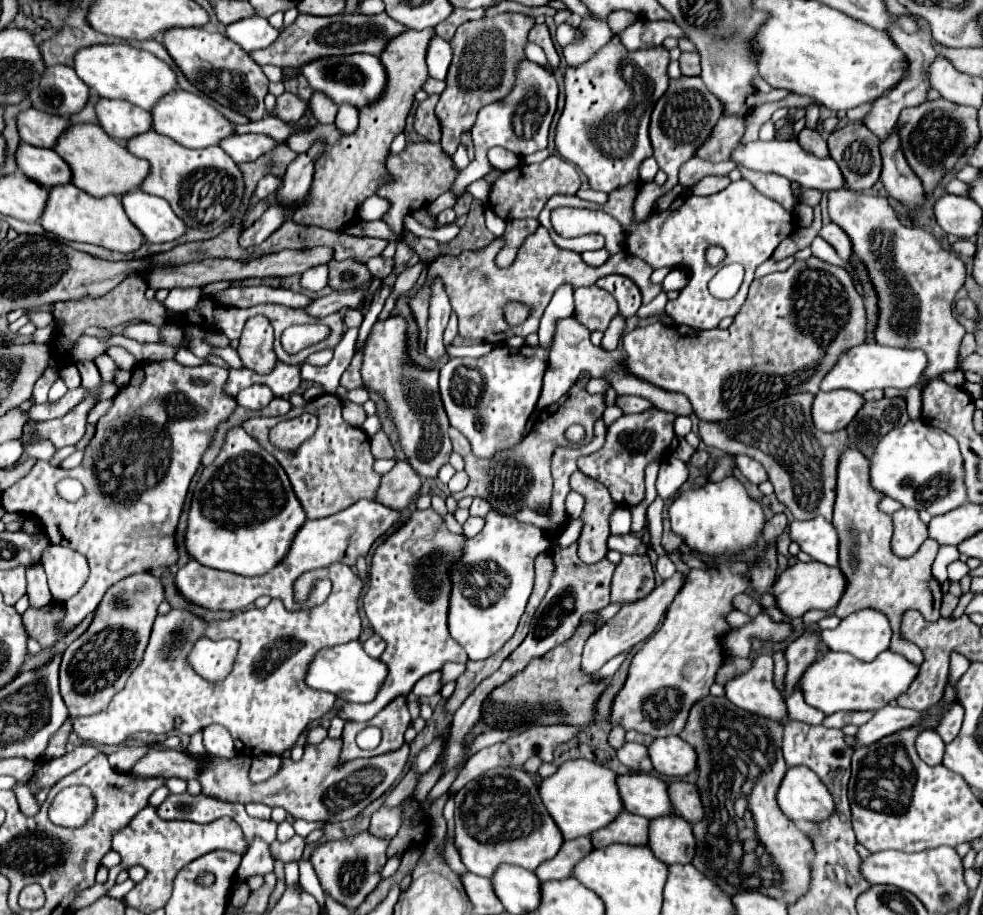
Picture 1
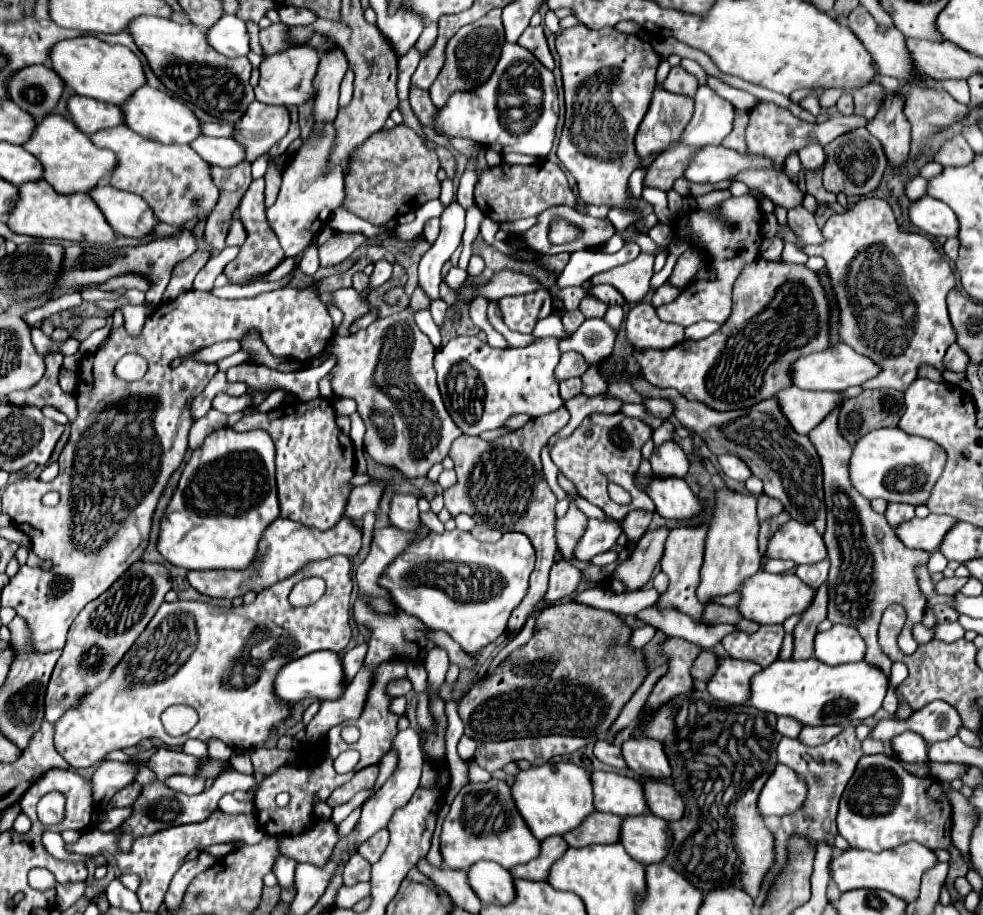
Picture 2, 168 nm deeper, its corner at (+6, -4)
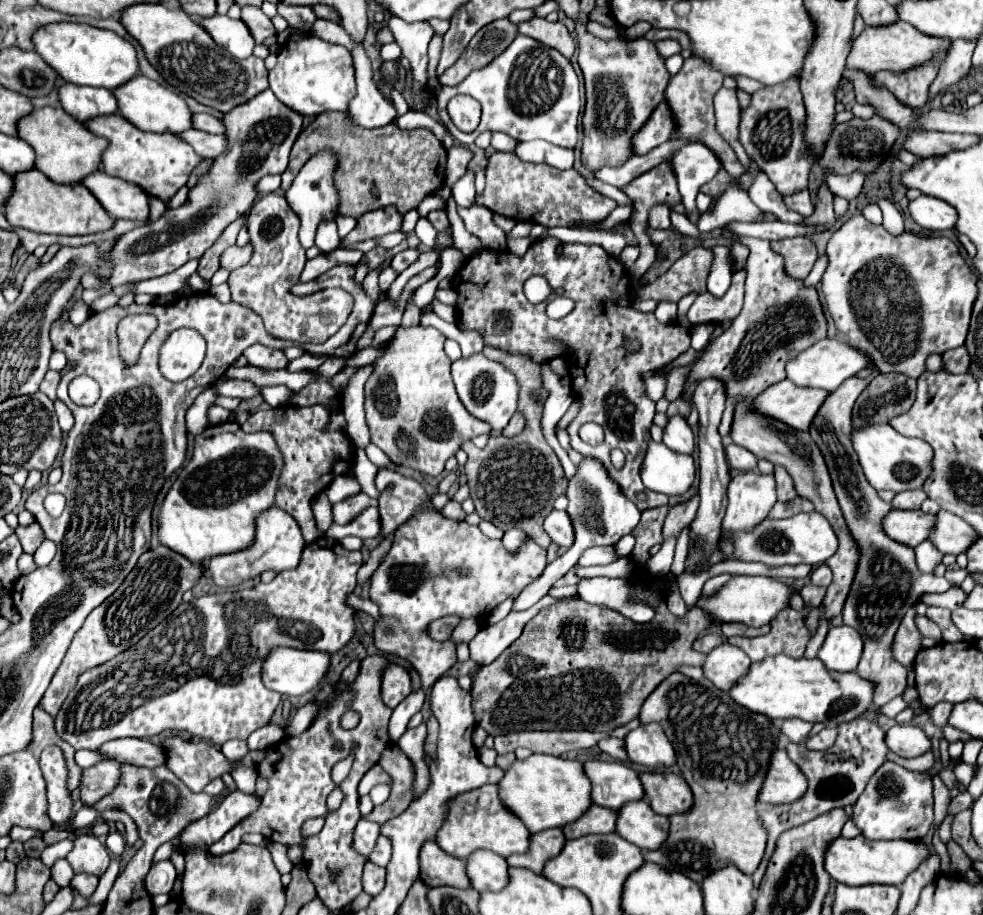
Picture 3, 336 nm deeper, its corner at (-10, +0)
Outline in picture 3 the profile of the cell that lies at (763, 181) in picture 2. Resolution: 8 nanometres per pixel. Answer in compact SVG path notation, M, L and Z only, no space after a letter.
M692 56L692 58L684 60L682 70L676 76L670 78L670 84L666 88L666 100L668 100L670 108L672 108L672 112L676 114L676 122L678 122L676 136L696 136L696 138L700 138L708 148L712 148L716 152L716 156L720 156L720 160L724 164L724 170L730 176L738 178L738 176L742 176L746 172L744 166L738 162L732 148L724 140L720 140L720 136L716 136L716 132L712 132L712 128L714 128L712 98L720 90L722 80L724 80L722 72L710 68L702 58Z

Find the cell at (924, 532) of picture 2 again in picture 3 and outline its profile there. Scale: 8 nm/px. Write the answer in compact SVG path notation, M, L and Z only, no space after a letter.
M892 510L884 520L884 532L892 540L900 540L908 546L918 546L930 538L936 524L936 514L924 514L922 510Z

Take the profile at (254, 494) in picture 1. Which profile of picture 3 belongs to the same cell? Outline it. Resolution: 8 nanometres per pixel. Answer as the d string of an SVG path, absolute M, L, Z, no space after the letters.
M224 422L208 426L204 434L196 436L194 456L182 468L170 492L164 498L158 516L158 538L164 546L186 556L194 564L204 564L212 556L240 552L250 548L256 540L256 518L274 506L278 480L282 474L284 458L270 432L246 434L238 422Z

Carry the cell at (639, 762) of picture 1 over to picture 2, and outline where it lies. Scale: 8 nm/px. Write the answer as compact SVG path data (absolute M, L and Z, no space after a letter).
M596 740L596 744L594 744L594 756L600 762L604 762L604 764L616 768L616 770L624 770L626 768L624 758L620 754L620 748L614 746L614 744L610 744L610 742L606 742L606 740Z

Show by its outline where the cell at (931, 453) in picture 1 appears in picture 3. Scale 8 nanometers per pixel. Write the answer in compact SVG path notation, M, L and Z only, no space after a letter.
M872 424L864 430L854 432L854 446L860 460L860 466L876 490L892 490L892 492L906 492L922 488L928 476L932 474L932 446L920 438L908 438L896 432L888 424Z

